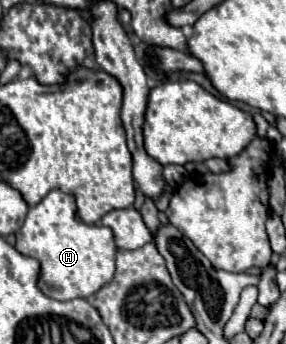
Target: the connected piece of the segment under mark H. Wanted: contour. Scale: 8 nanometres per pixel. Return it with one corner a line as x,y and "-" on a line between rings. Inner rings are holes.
50,191
26,215
22,229
16,233
16,251
34,257
40,263
38,287
44,295
68,301
76,297
90,297
114,277
116,245
112,231
104,225
80,223
76,217
76,203
72,195

